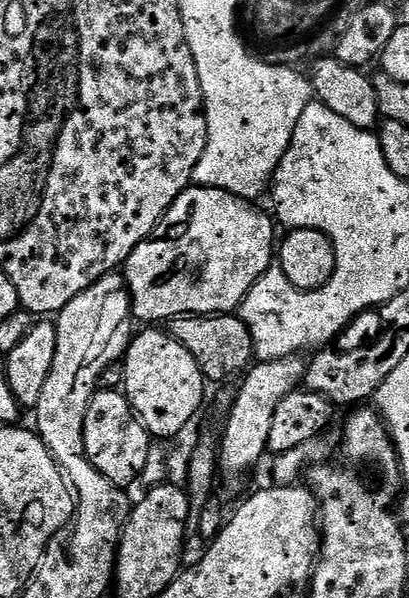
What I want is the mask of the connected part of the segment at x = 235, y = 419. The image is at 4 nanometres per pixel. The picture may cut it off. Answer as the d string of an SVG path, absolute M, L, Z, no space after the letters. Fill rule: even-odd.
M290 355L287 359L255 362L245 372L242 384L234 395L234 404L230 407L230 416L226 419L226 428L220 432L220 471L227 475L226 483L232 490L242 487L242 475L250 471L262 458L268 455L268 433L272 430L272 417L276 405L284 401L306 378L305 358ZM246 379L246 380L245 380Z

